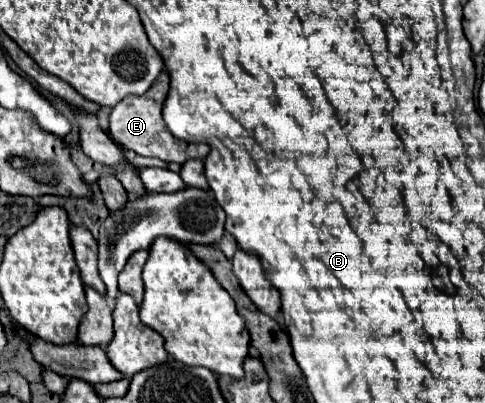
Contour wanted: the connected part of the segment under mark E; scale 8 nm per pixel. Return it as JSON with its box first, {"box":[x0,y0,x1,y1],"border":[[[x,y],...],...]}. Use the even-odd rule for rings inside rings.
{"box":[109,70,209,164],"border":[[[163,70],[159,74],[159,78],[155,80],[155,84],[147,90],[147,94],[143,96],[127,96],[123,98],[109,114],[109,132],[111,132],[111,138],[127,148],[127,150],[133,150],[141,156],[155,156],[163,162],[175,162],[175,164],[183,164],[187,162],[189,158],[205,158],[209,154],[209,146],[205,142],[201,144],[193,144],[193,142],[183,142],[179,138],[175,138],[163,118],[161,118],[161,108],[163,108],[163,102],[167,98],[167,92],[169,92],[169,72]]]}

